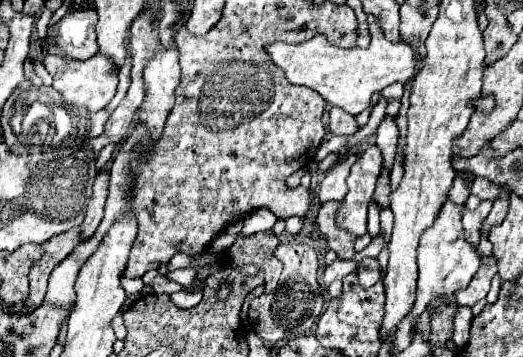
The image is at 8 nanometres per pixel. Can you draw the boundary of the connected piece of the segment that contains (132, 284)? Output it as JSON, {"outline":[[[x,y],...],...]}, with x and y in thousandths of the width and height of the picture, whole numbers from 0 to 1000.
{"outline":[[[235,776],[231,798],[235,798],[235,810],[239,810],[243,826],[262,824],[277,804],[270,782],[247,782],[247,776]]]}

